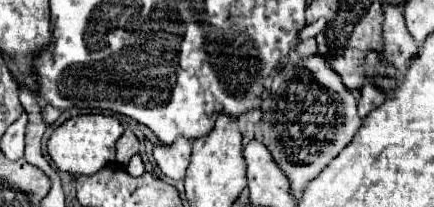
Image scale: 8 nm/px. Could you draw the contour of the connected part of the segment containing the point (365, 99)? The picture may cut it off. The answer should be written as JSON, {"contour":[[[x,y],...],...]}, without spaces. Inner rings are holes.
{"contour":[[[366,78],[364,86],[362,86],[362,90],[360,90],[358,114],[360,114],[362,118],[368,116],[368,112],[374,110],[374,108],[378,108],[378,106],[382,106],[384,100],[386,100],[386,94],[384,94],[380,88],[376,88],[376,86],[370,82],[370,78]]]}

